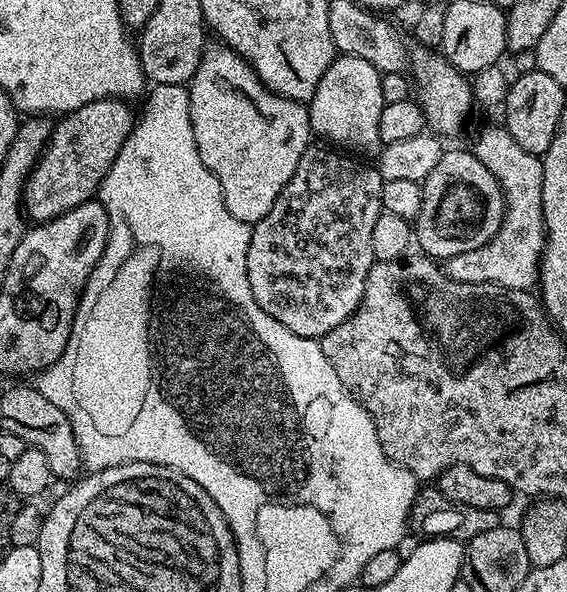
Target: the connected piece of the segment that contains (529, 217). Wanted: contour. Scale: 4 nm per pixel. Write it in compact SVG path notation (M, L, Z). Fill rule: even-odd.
M504 126L486 128L472 151L502 187L504 211L500 230L484 246L464 254L445 257L444 271L450 279L469 284L495 284L505 288L533 289L538 284L542 251L546 249L546 223L542 209L542 161L528 154Z

